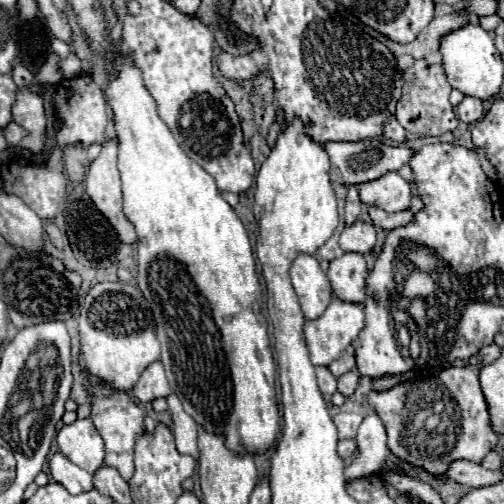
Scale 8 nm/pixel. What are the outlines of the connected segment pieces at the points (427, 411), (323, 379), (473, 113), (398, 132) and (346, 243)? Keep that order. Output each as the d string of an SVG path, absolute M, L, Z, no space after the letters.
M452 365L424 383L402 383L384 393L370 393L370 405L386 425L388 447L400 459L442 475L456 459L480 463L498 443L474 367Z
M316 367L318 387L324 397L332 397L336 393L336 377L328 371L328 367Z
M464 97L464 101L456 107L456 115L460 121L464 123L476 123L478 119L482 119L484 115L484 107L482 107L482 101L476 99L476 97Z
M390 121L386 127L384 127L384 135L388 139L392 139L394 143L404 143L406 141L406 131L404 127L398 123L398 121Z
M356 221L354 225L348 225L342 235L340 235L340 247L344 251L354 251L354 253L370 253L376 245L376 231L372 223Z

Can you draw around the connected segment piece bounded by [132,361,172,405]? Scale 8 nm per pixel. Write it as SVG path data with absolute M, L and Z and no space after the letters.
M160 361L152 363L140 377L140 381L134 385L132 389L134 397L140 401L140 403L152 403L154 399L158 397L168 397L172 393L170 385L168 385L168 379L166 379L166 373L164 373L164 367Z

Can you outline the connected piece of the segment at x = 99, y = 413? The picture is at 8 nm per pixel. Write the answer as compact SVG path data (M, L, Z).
M98 379L96 385L88 387L88 401L90 401L90 419L94 423L94 427L98 429L102 441L104 441L104 449L106 449L106 457L104 463L110 467L116 467L120 471L120 475L130 481L130 477L134 475L134 445L138 441L138 437L146 431L144 427L144 417L146 411L144 407L136 405L132 401L132 397L120 389L116 389L112 383Z

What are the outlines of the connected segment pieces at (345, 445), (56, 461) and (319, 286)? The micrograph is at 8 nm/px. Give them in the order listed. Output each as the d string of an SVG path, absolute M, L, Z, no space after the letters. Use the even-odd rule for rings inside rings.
M342 439L342 441L338 443L338 455L340 455L342 459L352 457L354 451L356 451L356 439Z
M54 453L48 459L50 465L50 475L54 481L58 481L60 485L64 485L68 489L68 493L76 495L82 491L90 491L92 485L92 475L84 469L80 469L78 465L74 465L68 457L64 457L62 453Z
M298 255L290 269L292 285L306 319L316 319L332 301L332 287L326 273L312 255Z

